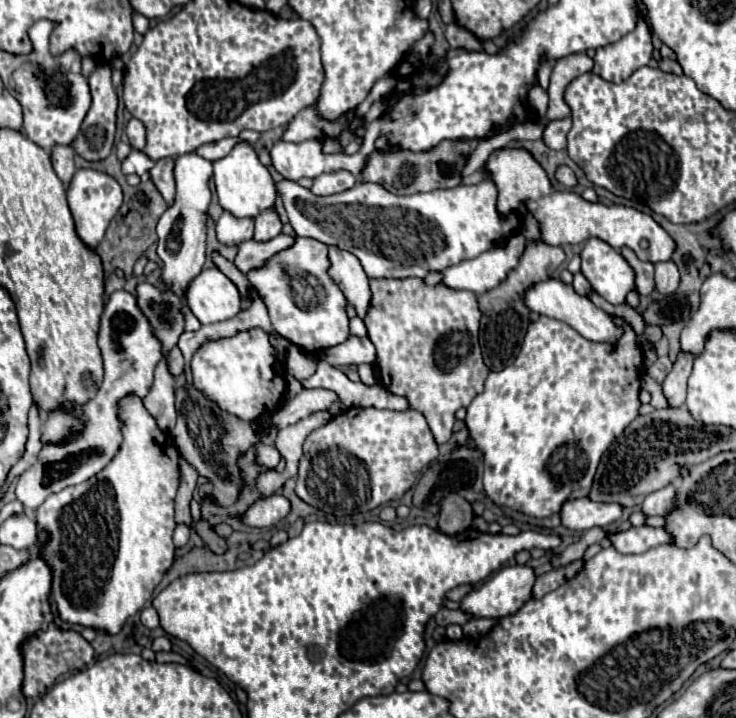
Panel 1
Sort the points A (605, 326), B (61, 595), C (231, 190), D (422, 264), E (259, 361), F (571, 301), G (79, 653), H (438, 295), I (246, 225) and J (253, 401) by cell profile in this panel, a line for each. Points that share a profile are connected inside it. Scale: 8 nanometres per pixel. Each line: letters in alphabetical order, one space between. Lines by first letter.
A F
B
C
D
E J
G
H
I

